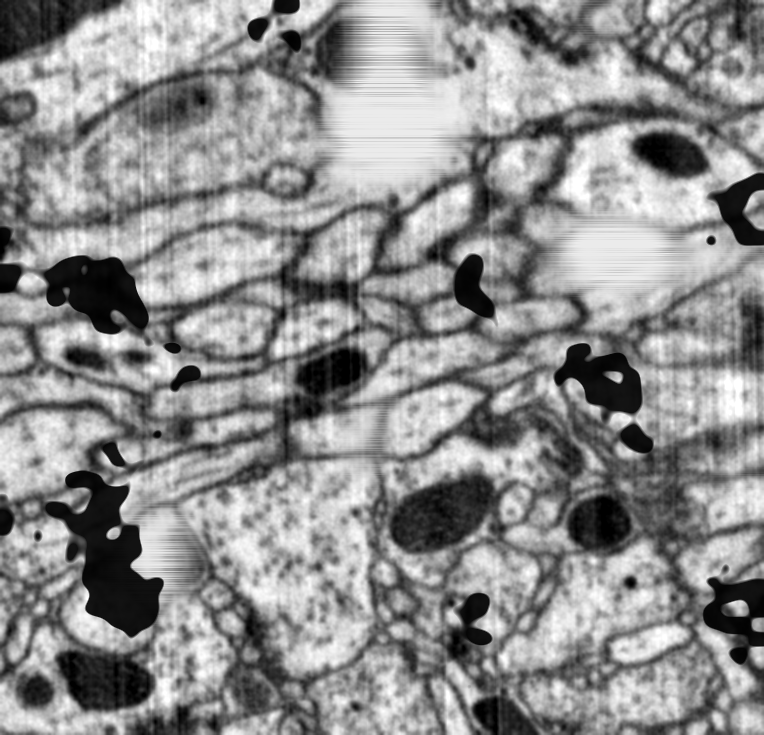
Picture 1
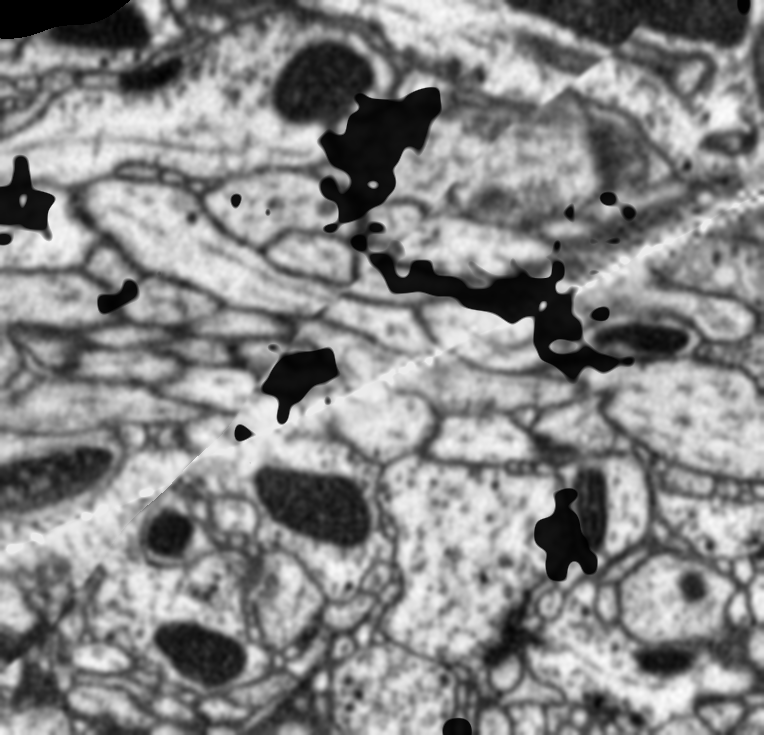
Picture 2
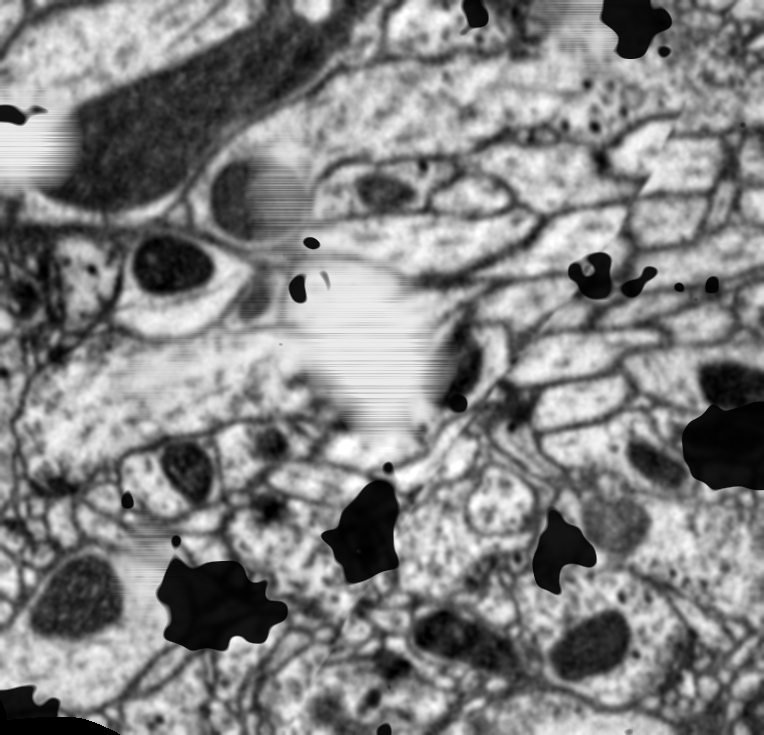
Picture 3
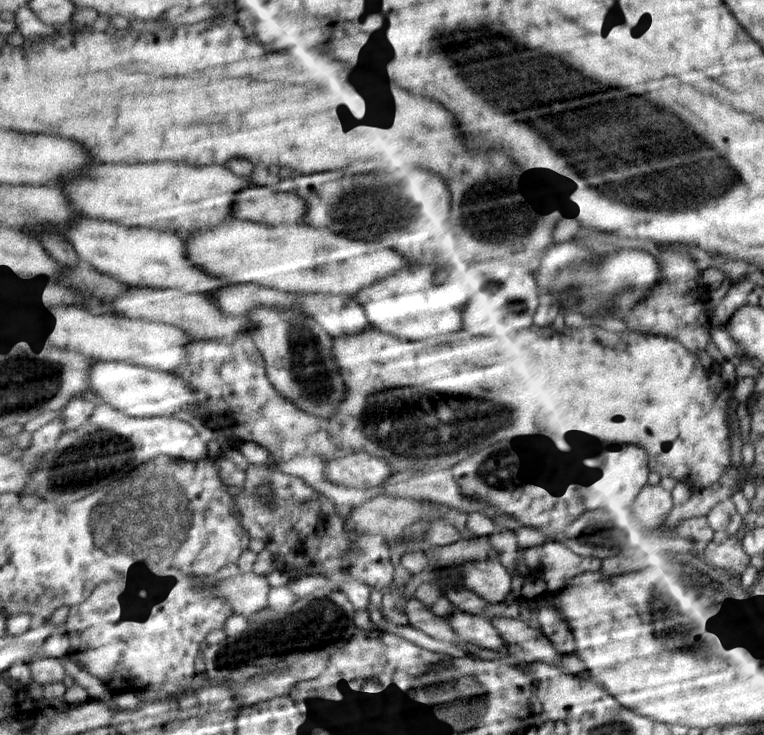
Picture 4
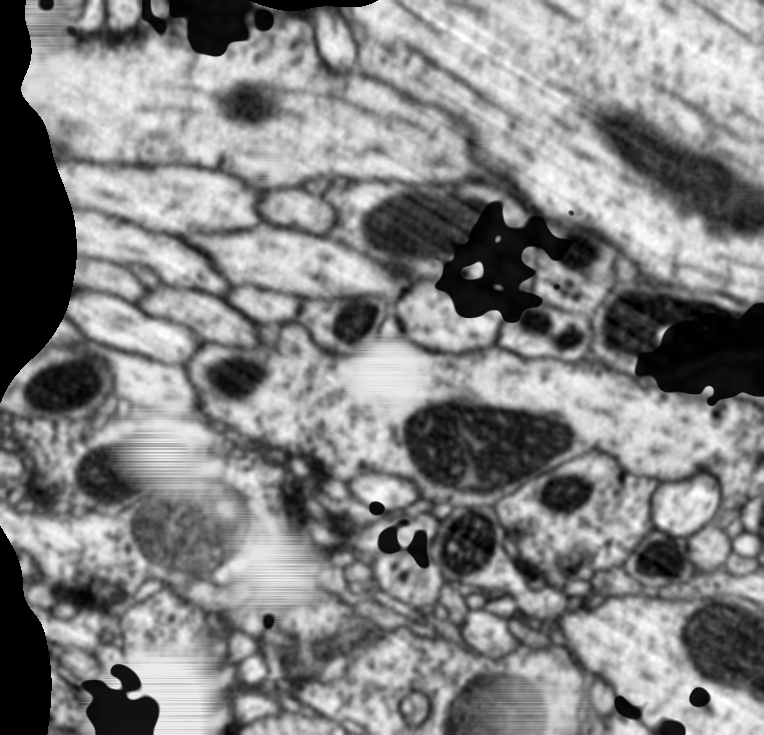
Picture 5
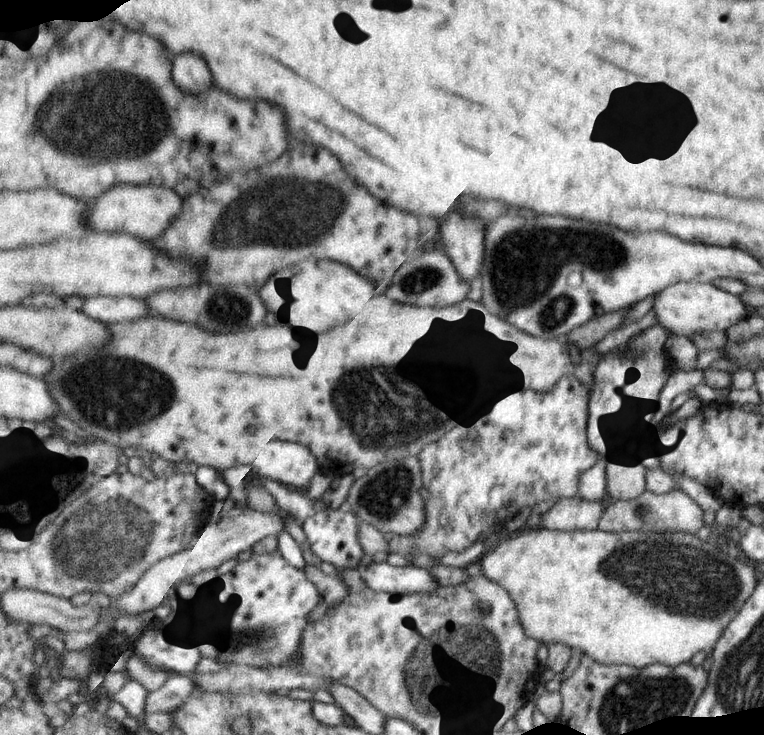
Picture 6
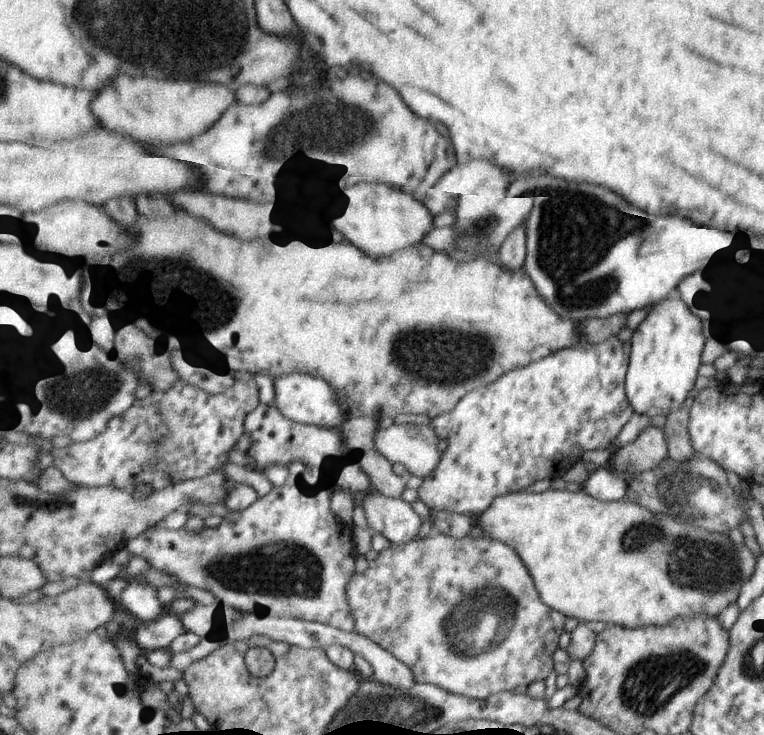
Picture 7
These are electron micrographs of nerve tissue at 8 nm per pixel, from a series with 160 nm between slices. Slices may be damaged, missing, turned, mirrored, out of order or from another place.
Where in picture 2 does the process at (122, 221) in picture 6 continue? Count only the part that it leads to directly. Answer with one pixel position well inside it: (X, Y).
(324, 256)

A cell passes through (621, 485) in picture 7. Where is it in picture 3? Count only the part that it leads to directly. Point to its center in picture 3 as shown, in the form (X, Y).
(208, 552)

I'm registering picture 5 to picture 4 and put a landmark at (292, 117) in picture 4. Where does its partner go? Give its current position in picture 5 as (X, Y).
(364, 132)

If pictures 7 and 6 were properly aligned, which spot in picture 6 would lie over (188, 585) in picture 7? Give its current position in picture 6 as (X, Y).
(166, 656)

